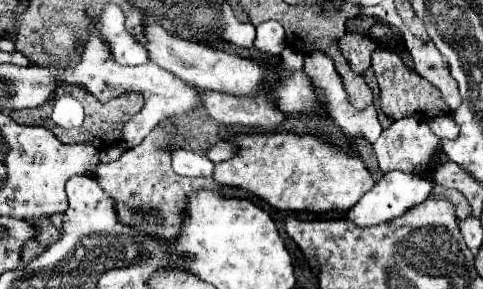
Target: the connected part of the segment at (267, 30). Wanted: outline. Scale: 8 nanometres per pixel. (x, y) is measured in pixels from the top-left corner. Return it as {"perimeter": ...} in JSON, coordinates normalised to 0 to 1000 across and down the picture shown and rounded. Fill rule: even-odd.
{"perimeter":[[[545,76],[532,97],[532,125],[524,145],[524,166],[545,180],[545,187],[561,187],[561,194],[578,194],[590,166],[590,111],[586,90],[578,76]]]}

